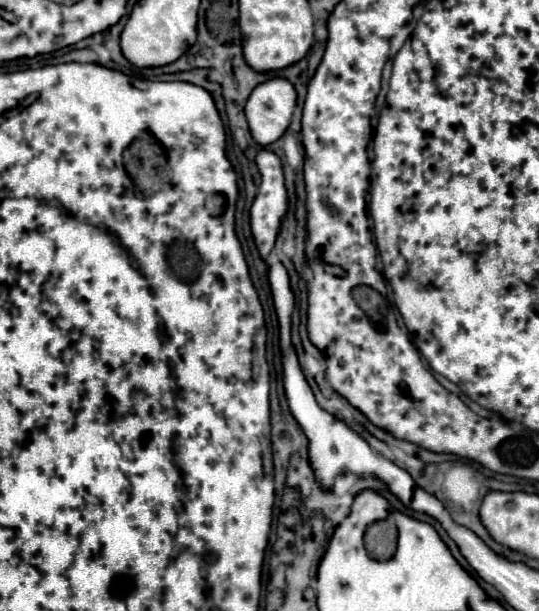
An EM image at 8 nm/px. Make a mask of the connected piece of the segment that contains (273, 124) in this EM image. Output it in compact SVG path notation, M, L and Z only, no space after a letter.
M279 77L253 89L245 105L245 117L255 143L267 147L285 133L293 117L295 99L295 87Z

